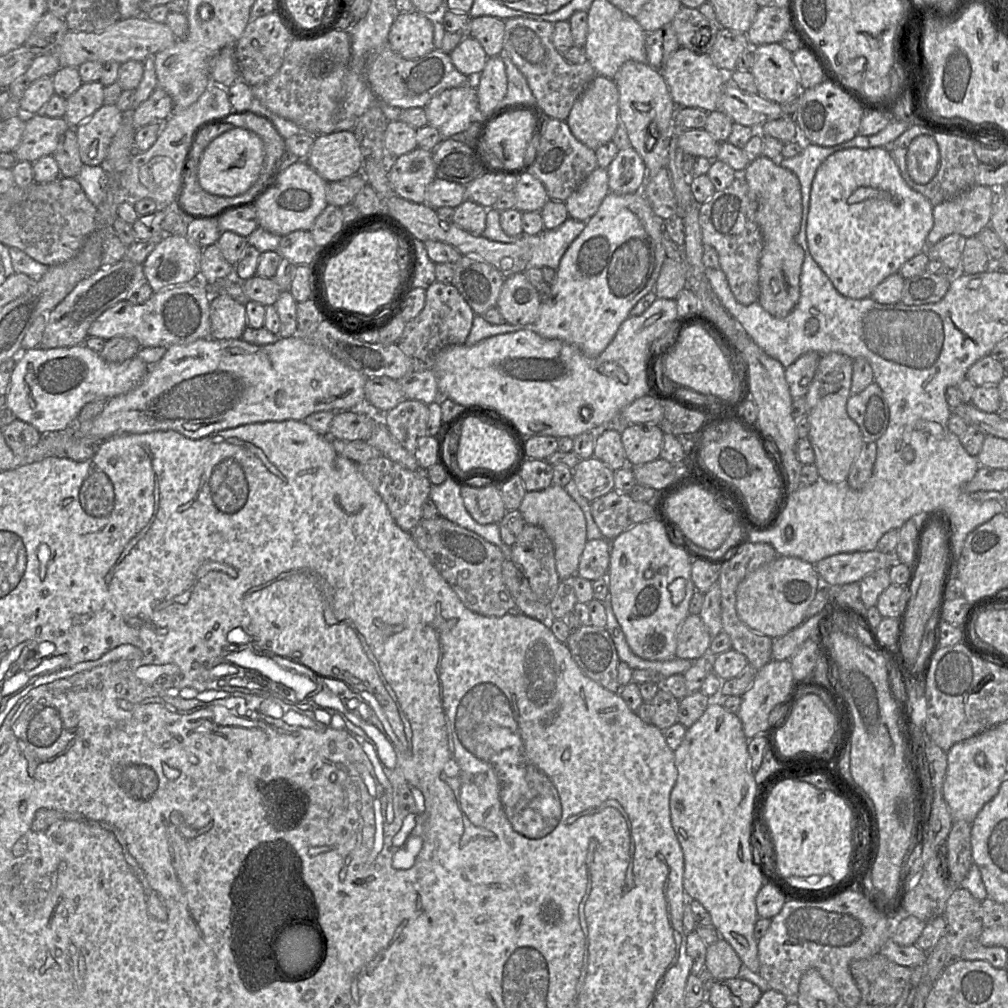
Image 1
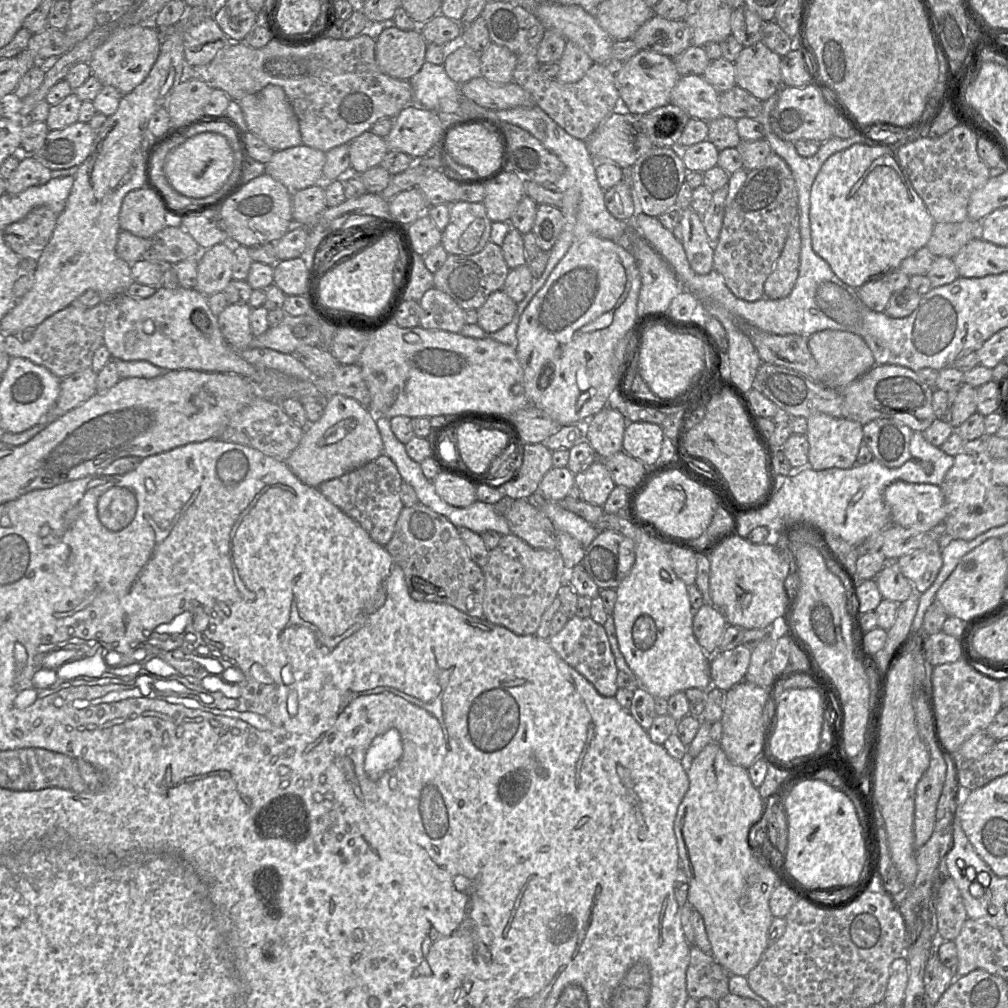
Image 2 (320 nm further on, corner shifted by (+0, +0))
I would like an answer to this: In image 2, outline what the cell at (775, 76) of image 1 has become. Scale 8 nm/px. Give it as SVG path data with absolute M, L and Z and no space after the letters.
M761 41L743 47L735 66L736 85L764 102L783 87L781 57Z

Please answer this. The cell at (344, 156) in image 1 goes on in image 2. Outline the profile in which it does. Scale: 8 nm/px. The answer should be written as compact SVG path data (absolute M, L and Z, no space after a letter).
M301 144L274 151L266 163L265 173L284 184L290 191L298 191L323 181L326 152Z

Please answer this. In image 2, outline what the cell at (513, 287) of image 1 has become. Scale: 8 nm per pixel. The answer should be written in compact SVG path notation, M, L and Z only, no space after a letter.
M503 290L490 294L486 302L477 309L477 325L487 333L494 333L508 325L516 311L518 303Z

